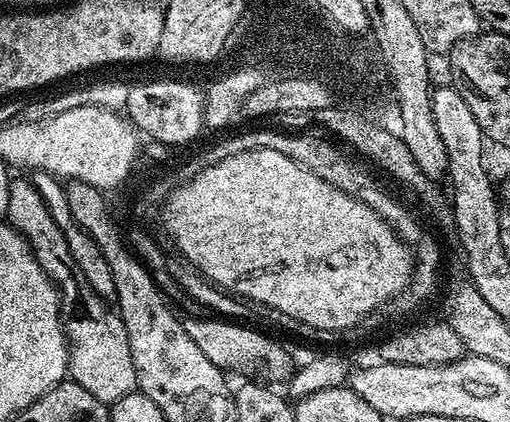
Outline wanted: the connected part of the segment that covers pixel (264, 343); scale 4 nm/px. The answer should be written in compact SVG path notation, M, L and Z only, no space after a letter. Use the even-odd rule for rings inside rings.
M209 317L213 319L188 319L184 320L185 332L187 337L191 337L191 341L195 341L195 345L199 345L199 349L203 349L203 357L207 357L207 361L211 361L216 367L222 369L228 369L228 367L234 367L237 371L257 371L261 370L263 374L270 375L273 379L281 379L281 381L288 380L289 376L293 374L295 370L295 362L276 343L273 339L268 339L265 335L260 335L260 330L254 329L249 325L242 325L237 321L222 321L217 317Z

